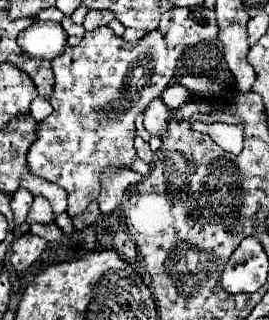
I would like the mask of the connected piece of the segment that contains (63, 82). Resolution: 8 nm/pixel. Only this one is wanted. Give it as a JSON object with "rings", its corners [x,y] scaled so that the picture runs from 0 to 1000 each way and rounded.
{"rings":[[[372,84],[357,97],[327,97],[283,147],[245,147],[230,172],[193,184],[201,284],[186,303],[186,328],[201,334],[201,347],[141,384],[141,428],[104,478],[104,528],[126,534],[141,553],[164,553],[245,591],[245,666],[260,678],[312,666],[327,641],[364,616],[379,528],[483,522],[483,509],[506,497],[498,372],[543,341],[543,328],[572,303],[602,297],[610,272],[625,272],[625,253],[647,241],[654,191],[669,184],[677,159],[684,147],[617,147],[595,91],[550,97],[535,122],[468,134],[454,116],[424,109],[409,84]]]}

